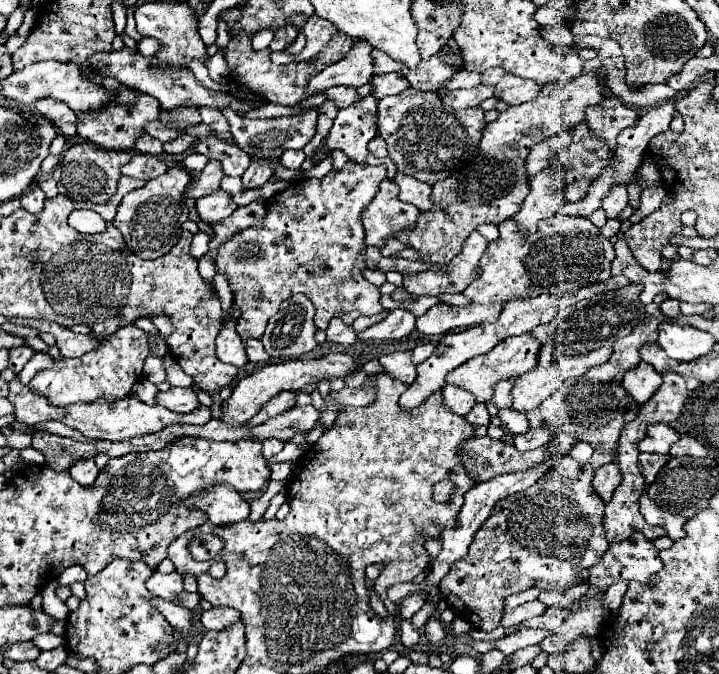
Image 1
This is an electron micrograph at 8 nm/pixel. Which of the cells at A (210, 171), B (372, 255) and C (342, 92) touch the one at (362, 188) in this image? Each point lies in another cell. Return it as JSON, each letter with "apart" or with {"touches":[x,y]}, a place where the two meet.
{"A":"apart","B":{"touches":[364,256]},"C":"apart"}

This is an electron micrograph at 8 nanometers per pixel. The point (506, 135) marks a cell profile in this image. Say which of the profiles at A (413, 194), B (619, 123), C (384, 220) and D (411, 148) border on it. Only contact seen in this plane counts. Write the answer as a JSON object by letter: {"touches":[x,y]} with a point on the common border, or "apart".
{"A":{"touches":[430,201]},"B":{"touches":[593,105]},"C":{"touches":[409,228]},"D":{"touches":[478,143]}}

